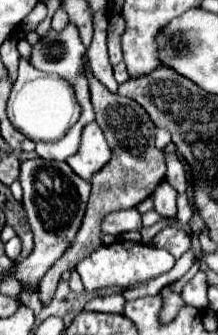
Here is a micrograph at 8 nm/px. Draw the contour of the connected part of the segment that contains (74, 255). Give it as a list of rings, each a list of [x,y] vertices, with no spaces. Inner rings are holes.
[[[86,65],[86,77],[90,77],[90,97],[92,97],[92,105],[94,105],[94,113],[96,113],[96,123],[100,127],[106,127],[106,141],[112,149],[112,159],[90,181],[92,193],[90,193],[88,209],[86,209],[82,227],[80,227],[74,243],[64,253],[64,257],[60,257],[58,263],[54,263],[40,281],[38,297],[40,297],[42,305],[48,305],[52,301],[52,281],[56,281],[56,287],[58,287],[58,281],[64,271],[74,269],[78,265],[78,261],[82,261],[82,257],[88,257],[90,253],[94,253],[94,249],[98,249],[98,245],[102,245],[102,239],[100,239],[102,219],[108,213],[130,209],[130,207],[142,203],[144,199],[148,199],[154,193],[154,189],[166,177],[166,159],[164,159],[164,153],[154,147],[156,127],[154,127],[150,115],[134,99],[110,93],[108,89],[104,89],[104,85],[96,81],[94,73],[90,73],[90,65]]]

